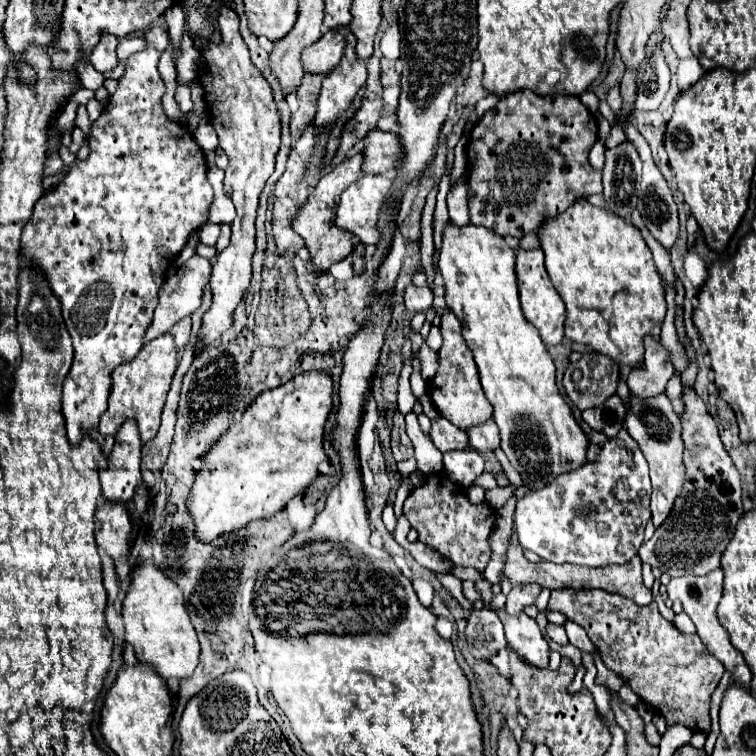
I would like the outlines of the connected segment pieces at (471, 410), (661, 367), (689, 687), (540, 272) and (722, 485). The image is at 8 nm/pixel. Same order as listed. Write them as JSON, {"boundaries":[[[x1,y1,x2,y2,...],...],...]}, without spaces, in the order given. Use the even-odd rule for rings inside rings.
{"boundaries":[[[452,312,442,314,442,336,444,336,444,344,438,352,440,368,438,368,436,376,428,382,430,384,428,394,434,400,440,416,450,420,458,428,468,430,468,428,472,428,476,424,484,424,486,420,492,418,492,404,488,404,488,400,480,388,480,380,478,380,476,364,472,360,472,352,466,346,464,336,462,336,462,324]],[[644,340,646,354,644,354,644,368,636,368,630,372,626,384,634,398,646,400,654,398,664,392,668,380,674,374,674,366,668,358,668,352,658,340]],[[572,588,552,590,548,610,560,610,568,616,568,620,580,624,588,632,590,640,596,644,604,664,610,670,614,670,624,682,628,682,630,688,648,706,652,706,658,714,662,714,668,726,682,724,692,732,702,732,706,736,710,734,710,696,724,674,724,666,704,648,698,634,680,632,674,626,674,622,666,620,658,612,656,602,648,606,638,606,626,596,612,594,606,590,572,590]],[[540,248,536,250,518,250,516,252,516,278,518,278,518,290,520,290,520,302,522,310,528,322,532,322,544,344,560,344,564,338,564,322,566,322,566,306,556,288,552,286,548,272,544,268,544,252]],[[694,390,684,394,682,426,686,464,684,492,676,498,668,520,654,532,648,542,640,546,638,556,642,562,658,566,670,576,704,576,720,566,720,556,732,540,736,524,744,512,740,474,720,442,714,418,708,414,706,404,696,396]]]}

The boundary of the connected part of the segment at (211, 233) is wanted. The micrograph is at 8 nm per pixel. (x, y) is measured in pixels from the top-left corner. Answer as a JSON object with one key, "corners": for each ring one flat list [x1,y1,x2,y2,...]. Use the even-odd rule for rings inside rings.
{"corners":[[206,223,200,230,200,242,206,246,214,246,220,236,220,225,215,223]]}

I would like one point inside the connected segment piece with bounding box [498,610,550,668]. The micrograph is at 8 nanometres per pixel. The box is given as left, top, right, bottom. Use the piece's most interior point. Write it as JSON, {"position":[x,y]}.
{"position":[522,632]}

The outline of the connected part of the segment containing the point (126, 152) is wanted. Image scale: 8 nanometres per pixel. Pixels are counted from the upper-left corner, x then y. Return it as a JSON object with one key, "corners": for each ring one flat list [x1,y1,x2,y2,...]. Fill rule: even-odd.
{"corners":[[150,28,146,40,146,50,126,60,126,72,118,80,118,90,110,96,110,108,92,124,90,156,84,162,76,162,64,182,36,202,34,214,22,232,22,260,44,274,62,304,62,318,74,344,74,364,64,380,62,396,66,436,72,446,80,446,84,436,98,428,100,416,108,408,112,370,140,352,142,334,152,320,166,272,188,236,206,222,208,206,212,204,204,152,184,124,166,118,160,104,164,80,156,64,168,46,168,32]]}

